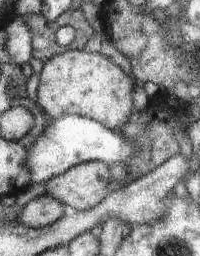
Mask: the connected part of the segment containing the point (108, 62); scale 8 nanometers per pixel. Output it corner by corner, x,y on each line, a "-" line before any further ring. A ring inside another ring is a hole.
69,49
44,61
36,92
36,102
49,119
65,113
81,115
116,131
130,119
134,110
132,94
137,86
110,58
85,49

